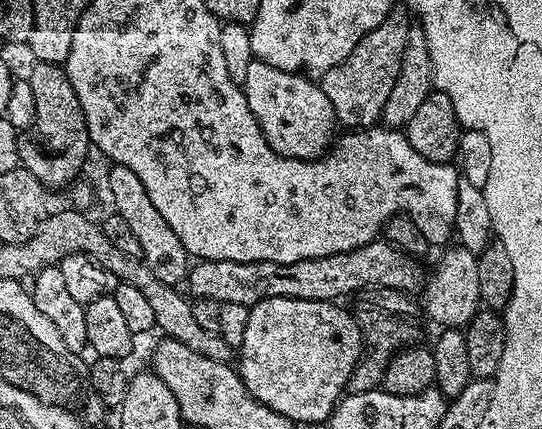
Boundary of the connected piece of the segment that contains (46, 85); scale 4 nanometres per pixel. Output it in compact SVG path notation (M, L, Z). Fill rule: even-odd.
M36 61L33 66L33 69L26 73L30 91L34 91L34 111L31 116L35 118L39 113L56 113L56 159L50 161L42 151L42 146L36 145L31 149L21 148L20 165L26 171L30 171L30 175L34 175L34 179L38 179L38 183L42 183L45 189L67 190L79 178L76 176L88 157L88 149L90 153L86 115L82 115L82 103L78 103L78 95L74 95L74 87L70 87L70 79L63 64Z

